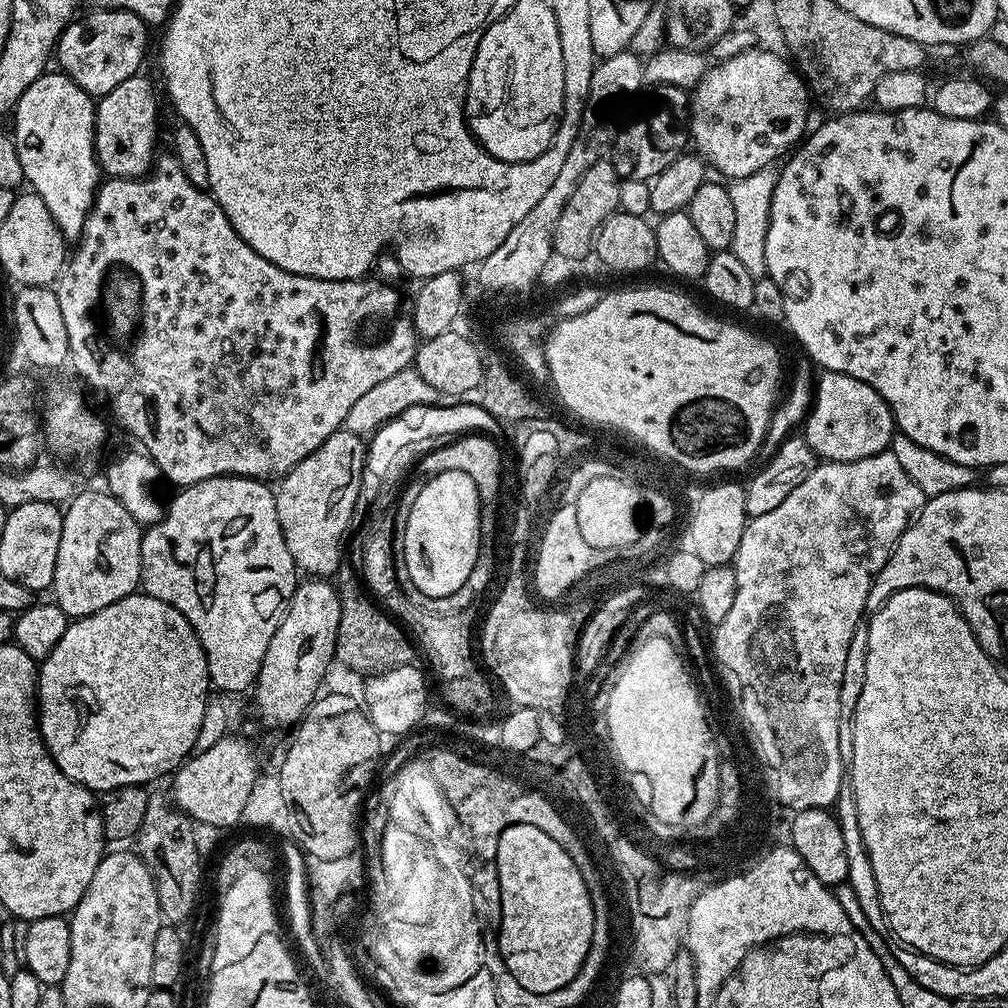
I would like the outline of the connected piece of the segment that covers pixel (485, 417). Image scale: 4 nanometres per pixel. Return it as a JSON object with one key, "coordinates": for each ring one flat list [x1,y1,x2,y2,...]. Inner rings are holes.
{"coordinates":[[452,402,450,406,444,404,437,405,416,405,408,408,401,415,384,423,371,437,368,451,366,454,366,466,376,466,380,464,380,468,384,472,380,474,388,474,390,478,395,478,398,482,403,479,403,472,400,471,398,464,404,464,409,467,411,459,407,452,409,446,416,444,418,440,436,436,436,434,444,434,451,432,452,435,458,436,469,432,479,432,490,436,497,436,500,433,503,425,501,421,493,418,483,405,477,404,460,404,464,402]]}

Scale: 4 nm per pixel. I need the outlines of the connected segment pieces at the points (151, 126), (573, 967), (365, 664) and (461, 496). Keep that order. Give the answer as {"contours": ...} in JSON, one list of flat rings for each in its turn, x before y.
{"contours":[[[144,74,126,78,126,82,118,82,118,86,114,86,114,90,110,90,106,95,99,97,95,101,95,106,94,146,96,147,96,160,100,164,101,173,108,178,147,176,158,159,156,135,160,132,159,126,156,125,160,120,160,112,156,109,156,92,152,89,151,82,144,77]],[[525,824,510,826,500,835,496,865,502,902,498,949,505,960,506,969,510,970,519,985,534,994,561,989,578,974,590,950,591,935,594,933,594,910,578,866,574,866,570,854,566,854,566,850,562,850,562,846,558,846,550,834,538,830,538,826]],[[341,562,334,574,334,587,340,597,335,655,339,663,341,660,350,671,363,674,387,672,389,668,397,668,400,664,413,663,414,644,407,636,409,633,369,595,355,567,352,569,348,562]],[[450,470,425,479,425,485,414,506,410,509,405,534,406,565,414,585,432,596,450,595,466,582,470,570,477,567,478,553,478,499,474,482,470,476]]]}

